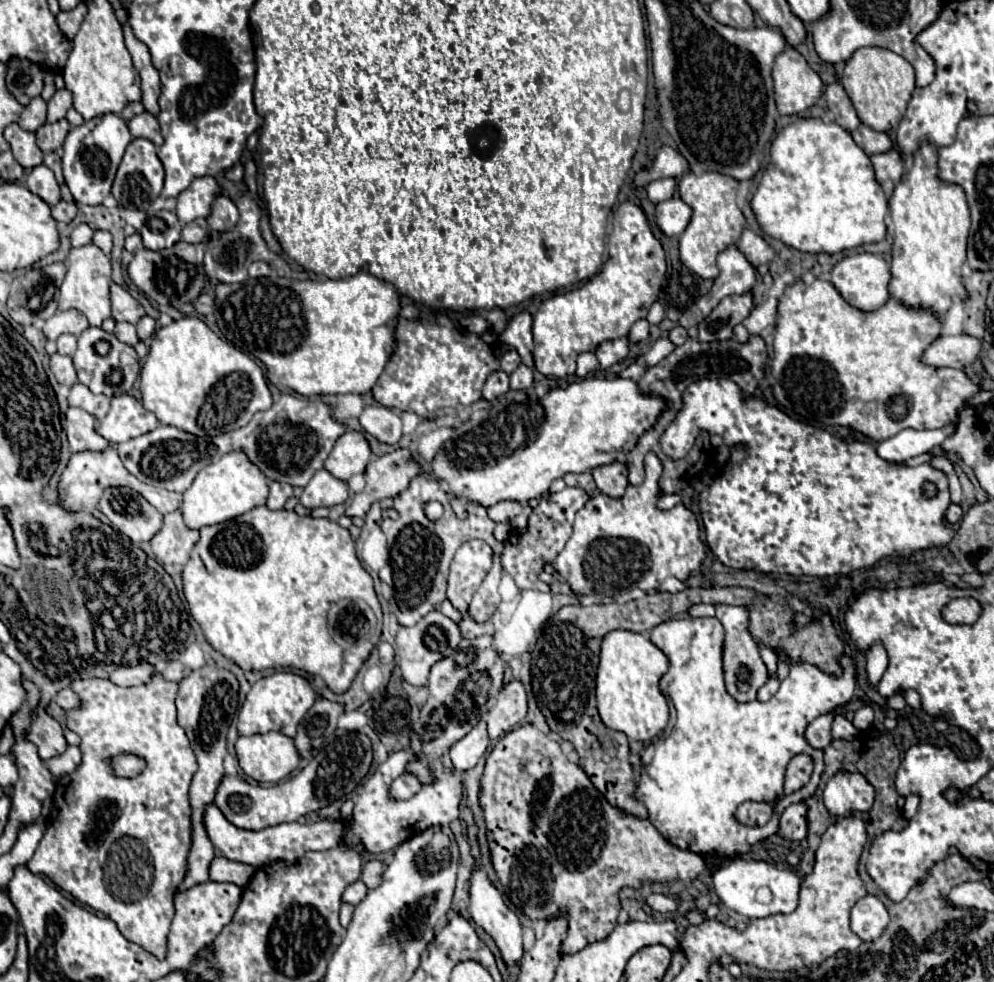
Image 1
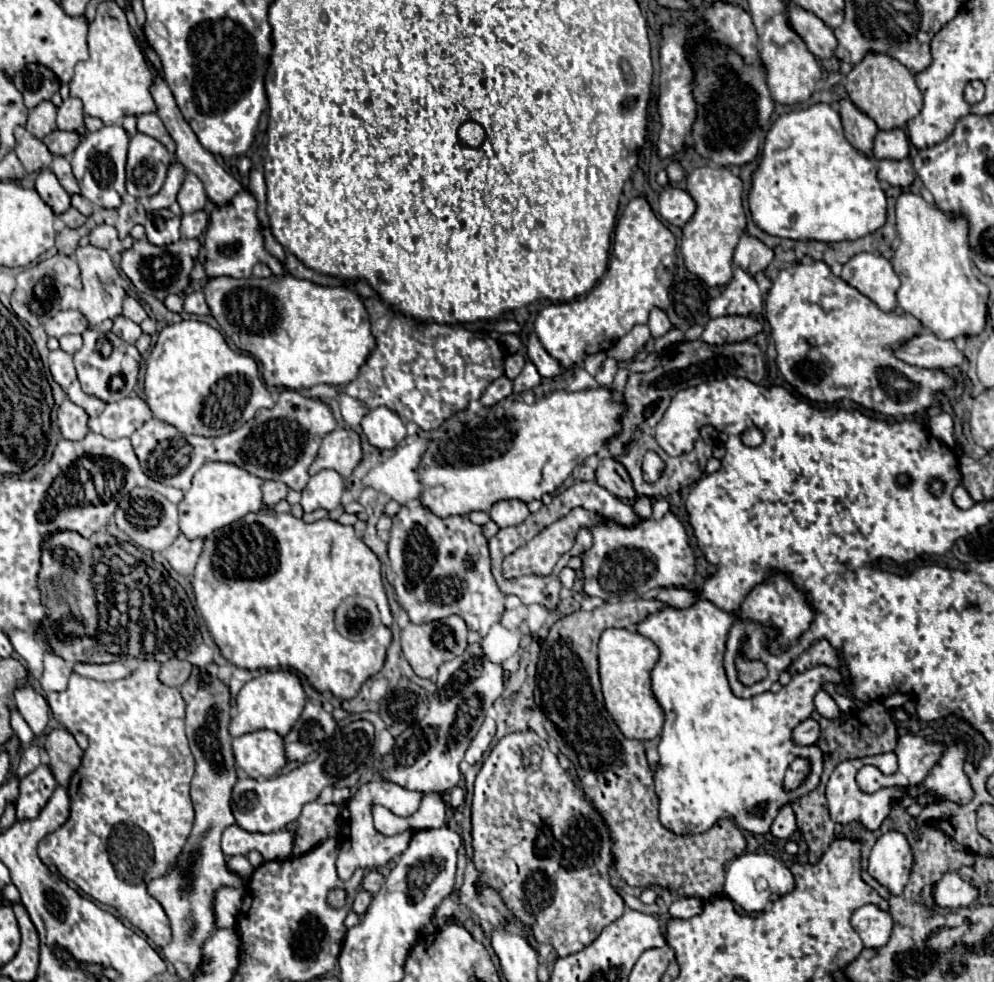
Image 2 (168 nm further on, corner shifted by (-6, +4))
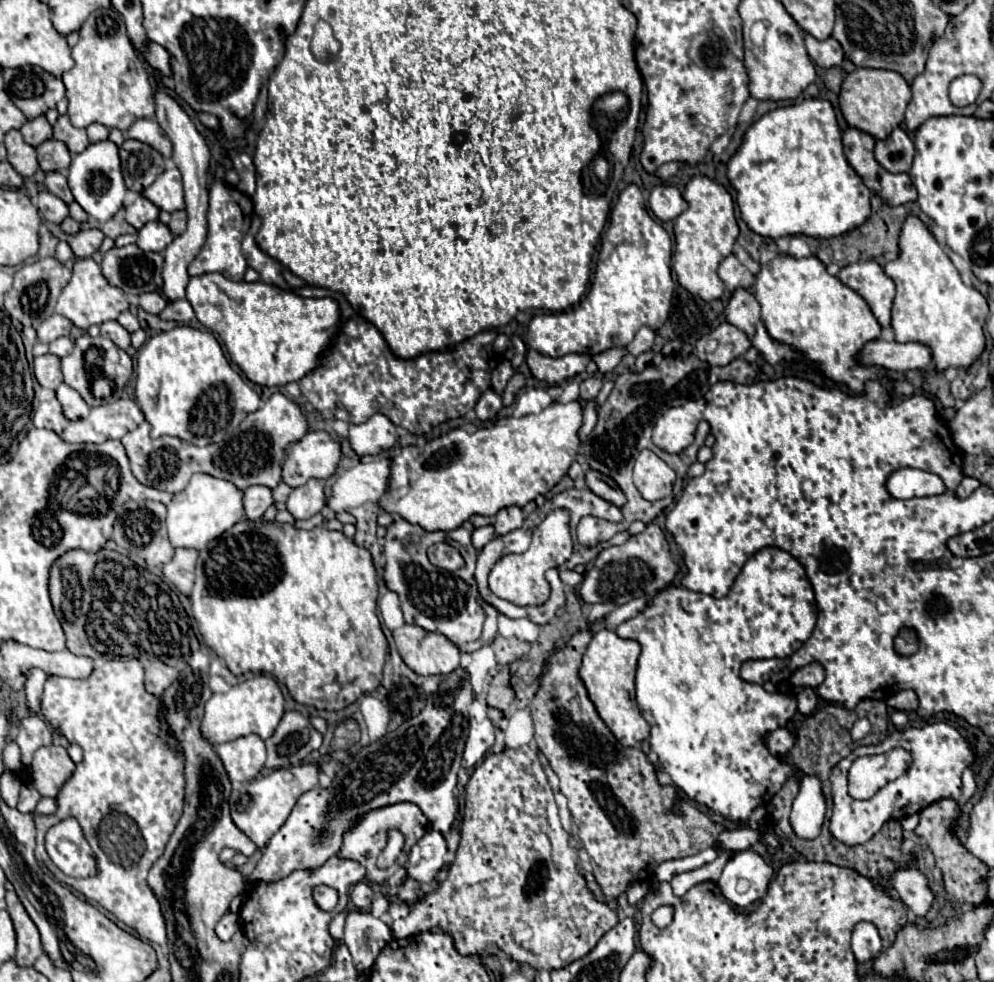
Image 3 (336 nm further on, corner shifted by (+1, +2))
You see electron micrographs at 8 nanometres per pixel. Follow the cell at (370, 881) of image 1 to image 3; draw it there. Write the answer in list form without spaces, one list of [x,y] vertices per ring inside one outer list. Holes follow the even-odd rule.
[[[359,882],[359,884],[353,886],[351,902],[357,910],[367,912],[371,908],[371,900],[373,900],[373,892],[371,892],[371,886],[367,882]]]

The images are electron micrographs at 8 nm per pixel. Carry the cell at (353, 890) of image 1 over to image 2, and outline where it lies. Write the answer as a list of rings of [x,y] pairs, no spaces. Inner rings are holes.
[[[364,888],[358,890],[358,894],[356,894],[356,898],[354,898],[354,906],[352,906],[352,910],[354,910],[356,914],[362,916],[362,912],[366,912],[370,900],[372,900],[372,894],[370,894],[370,892],[366,892]]]

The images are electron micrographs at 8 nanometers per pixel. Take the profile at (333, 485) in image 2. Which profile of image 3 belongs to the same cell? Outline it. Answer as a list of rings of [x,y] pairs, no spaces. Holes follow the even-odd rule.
[[[309,480],[307,484],[295,488],[287,498],[287,510],[295,520],[307,520],[325,508],[325,492],[319,480]]]

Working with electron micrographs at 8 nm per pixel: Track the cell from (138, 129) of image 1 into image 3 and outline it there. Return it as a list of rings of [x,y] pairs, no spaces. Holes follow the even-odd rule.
[[[141,118],[139,122],[135,122],[129,128],[129,138],[153,146],[159,154],[163,154],[165,160],[171,158],[171,142],[167,142],[167,134],[163,134],[163,130],[159,130],[159,124],[155,120]]]

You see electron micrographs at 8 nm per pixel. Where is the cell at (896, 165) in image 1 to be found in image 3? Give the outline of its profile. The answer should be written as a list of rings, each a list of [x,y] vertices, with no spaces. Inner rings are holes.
[[[887,170],[879,172],[881,182],[881,198],[889,206],[901,206],[917,200],[917,190],[909,180],[909,174],[887,174]]]

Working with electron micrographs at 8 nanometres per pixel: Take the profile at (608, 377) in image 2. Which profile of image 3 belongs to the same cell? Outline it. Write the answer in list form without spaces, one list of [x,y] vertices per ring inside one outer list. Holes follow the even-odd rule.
[[[585,378],[583,382],[581,382],[581,400],[593,400],[597,394],[599,394],[599,390],[601,390],[601,386],[603,386],[603,382],[599,380],[599,378]]]

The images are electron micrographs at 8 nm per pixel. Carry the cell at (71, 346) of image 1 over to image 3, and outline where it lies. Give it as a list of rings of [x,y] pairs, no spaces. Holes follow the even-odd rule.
[[[57,338],[57,340],[53,340],[49,344],[49,352],[55,354],[55,356],[59,356],[59,358],[67,356],[71,350],[73,350],[73,342],[69,338]]]

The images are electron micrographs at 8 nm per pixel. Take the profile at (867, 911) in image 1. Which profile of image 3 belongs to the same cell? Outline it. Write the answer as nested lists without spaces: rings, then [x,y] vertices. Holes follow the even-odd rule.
[[[859,922],[855,926],[855,930],[853,930],[851,950],[853,950],[855,958],[857,958],[857,962],[875,960],[883,950],[877,928],[873,924],[869,924],[869,922]]]

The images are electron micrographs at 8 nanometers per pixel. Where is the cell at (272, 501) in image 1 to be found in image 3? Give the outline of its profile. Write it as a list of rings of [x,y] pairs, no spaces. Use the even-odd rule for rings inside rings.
[[[251,486],[243,492],[243,508],[249,520],[261,520],[265,510],[273,504],[271,490],[265,486]]]

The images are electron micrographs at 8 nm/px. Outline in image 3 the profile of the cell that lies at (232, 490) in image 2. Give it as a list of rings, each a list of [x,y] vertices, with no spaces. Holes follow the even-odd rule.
[[[193,474],[187,488],[179,494],[173,494],[173,500],[167,504],[167,530],[169,530],[169,542],[173,548],[193,548],[203,550],[207,542],[221,536],[225,530],[229,530],[233,524],[237,524],[243,518],[243,492],[237,486],[231,486],[231,482],[221,478],[211,478],[209,474]]]

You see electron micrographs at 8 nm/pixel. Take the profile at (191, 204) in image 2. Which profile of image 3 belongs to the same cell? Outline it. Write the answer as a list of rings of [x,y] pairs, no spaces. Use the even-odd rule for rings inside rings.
[[[175,168],[165,170],[147,190],[141,192],[141,196],[153,202],[159,210],[165,212],[183,210],[185,202],[183,202],[183,182],[179,178],[179,170]]]

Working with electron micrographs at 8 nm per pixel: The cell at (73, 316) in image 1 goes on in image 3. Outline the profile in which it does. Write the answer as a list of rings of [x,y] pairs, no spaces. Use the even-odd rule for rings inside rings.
[[[53,314],[51,318],[45,318],[39,328],[37,328],[37,338],[45,344],[53,342],[55,338],[61,338],[61,336],[69,336],[71,332],[71,322],[67,322],[67,318],[59,316],[59,314]]]

